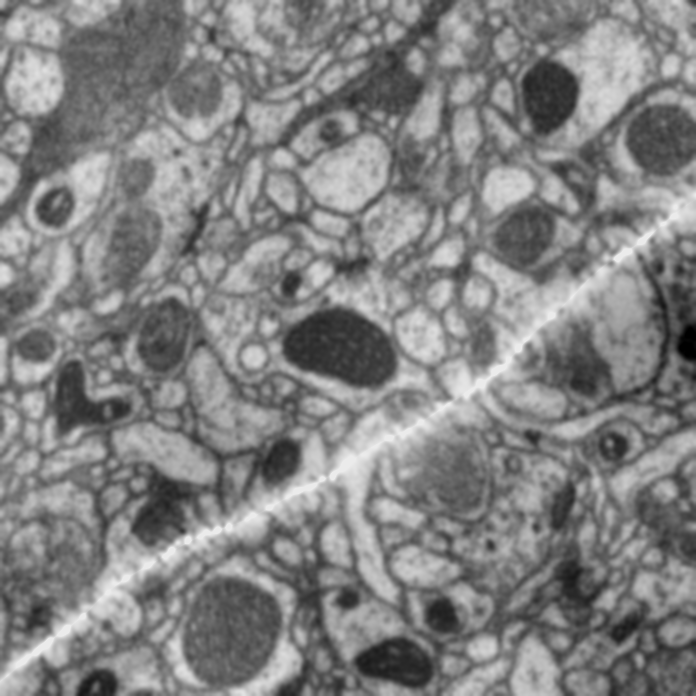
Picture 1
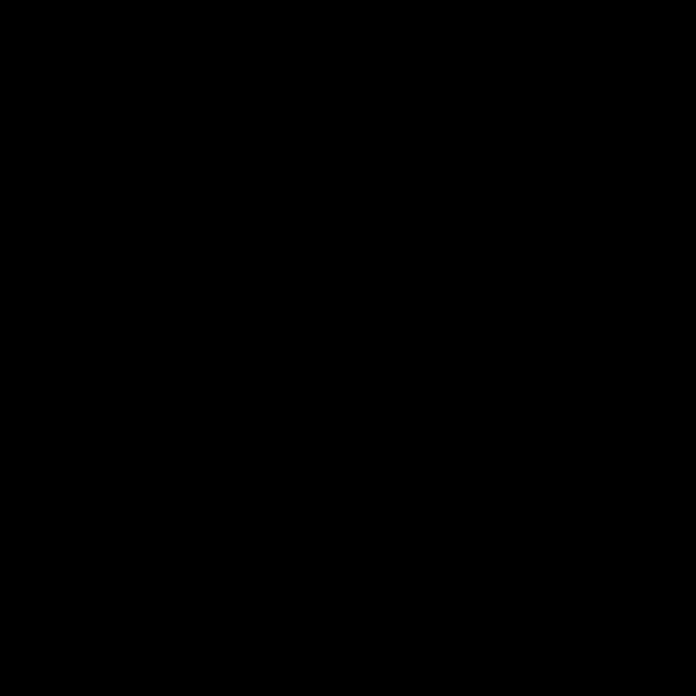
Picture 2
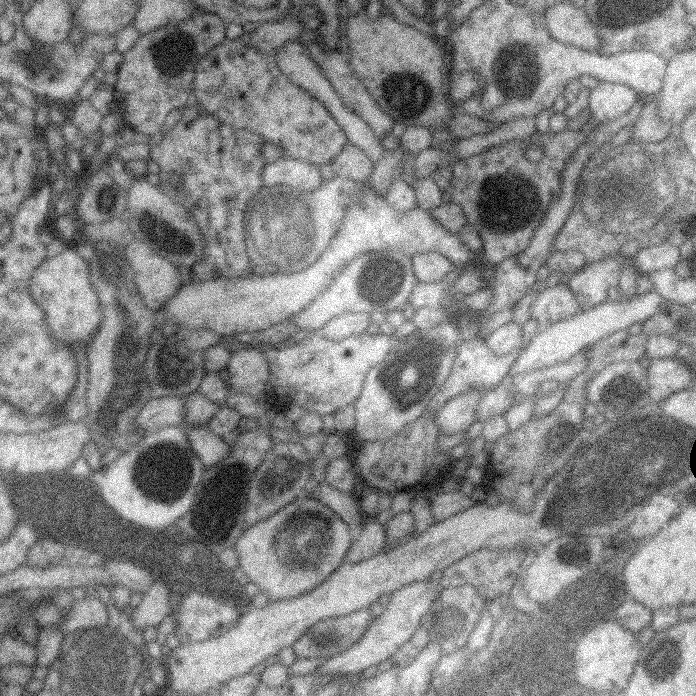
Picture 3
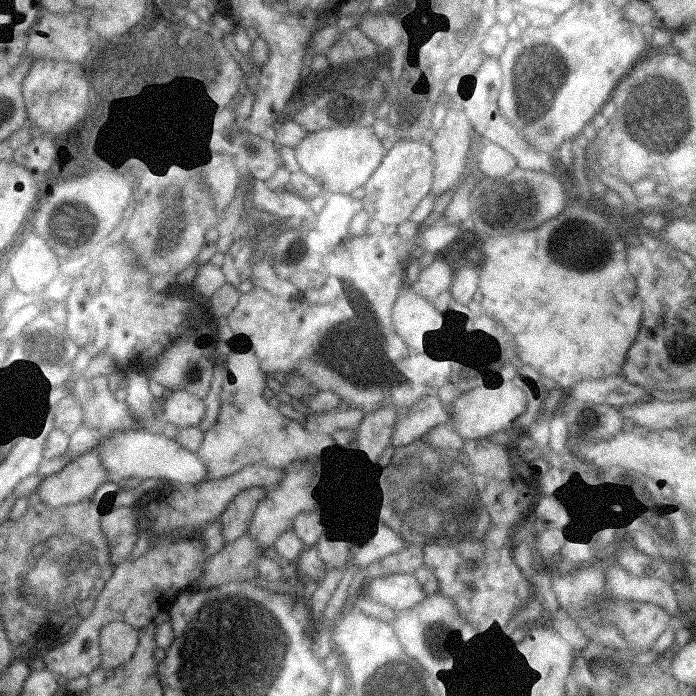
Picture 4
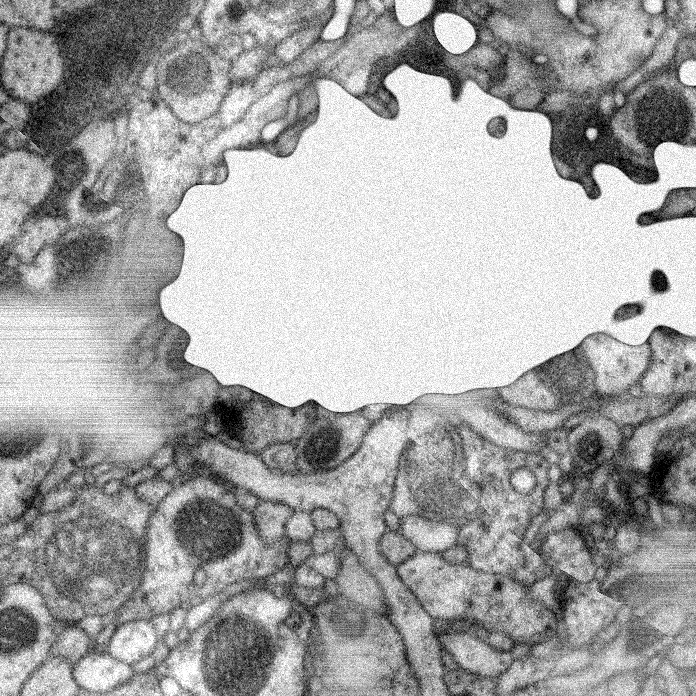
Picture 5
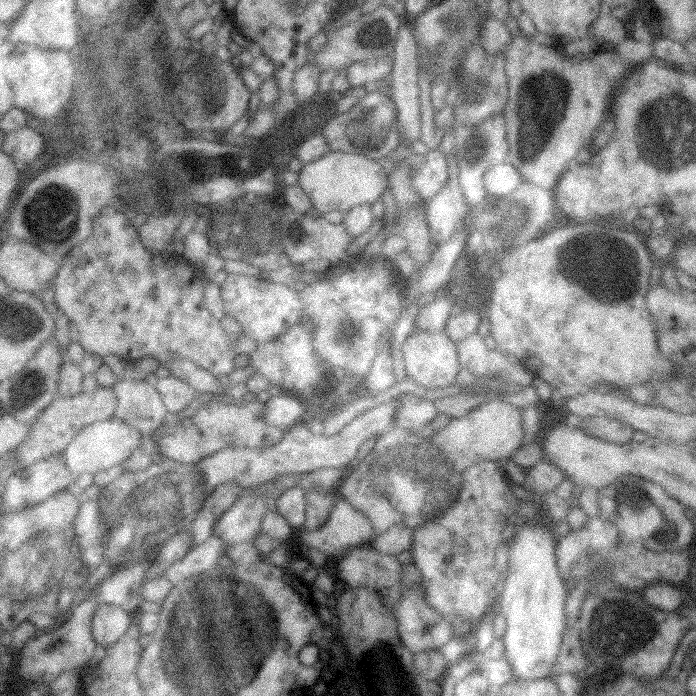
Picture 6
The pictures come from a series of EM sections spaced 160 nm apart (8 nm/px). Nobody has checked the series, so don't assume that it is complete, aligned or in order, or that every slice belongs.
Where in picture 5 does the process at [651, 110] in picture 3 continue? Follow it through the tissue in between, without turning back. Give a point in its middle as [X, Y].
[72, 643]

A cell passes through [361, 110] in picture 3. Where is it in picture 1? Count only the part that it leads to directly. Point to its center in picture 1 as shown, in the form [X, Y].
[334, 544]

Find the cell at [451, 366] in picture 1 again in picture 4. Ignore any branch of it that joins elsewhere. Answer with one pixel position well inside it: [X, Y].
[420, 370]

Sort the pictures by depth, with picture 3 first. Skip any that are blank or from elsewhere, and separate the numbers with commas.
3, 5, 1, 4, 6

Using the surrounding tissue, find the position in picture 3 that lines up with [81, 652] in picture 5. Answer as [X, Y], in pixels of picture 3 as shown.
[668, 98]

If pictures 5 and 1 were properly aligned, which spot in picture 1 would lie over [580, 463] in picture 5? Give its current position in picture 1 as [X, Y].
[605, 471]

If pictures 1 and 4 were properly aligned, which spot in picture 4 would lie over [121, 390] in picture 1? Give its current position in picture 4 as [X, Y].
[143, 400]

